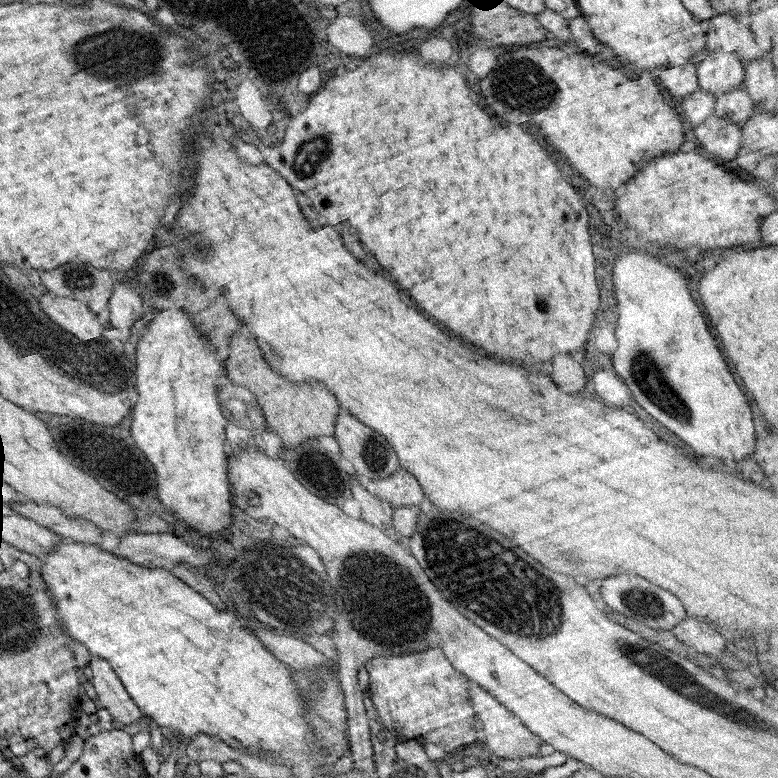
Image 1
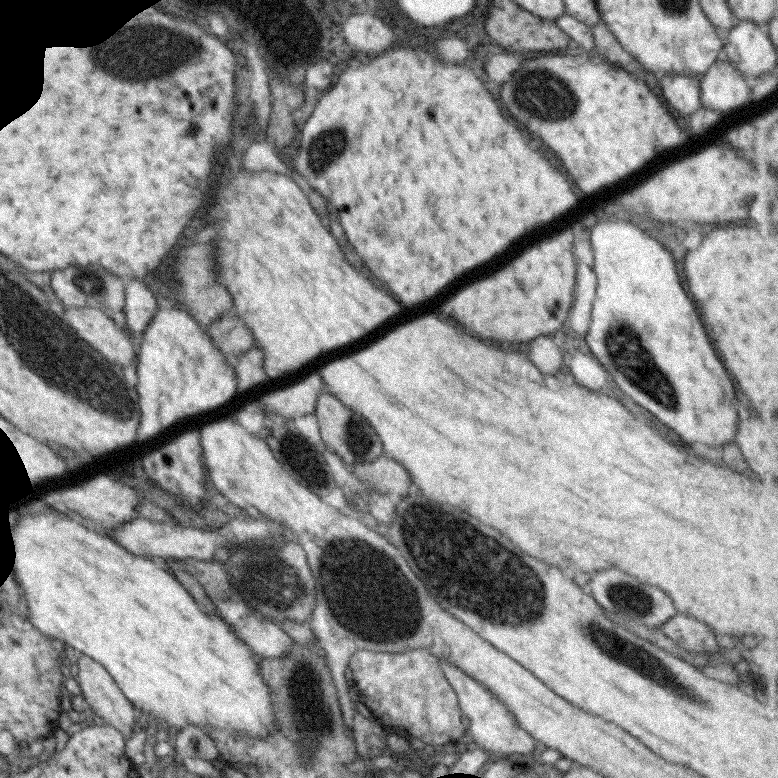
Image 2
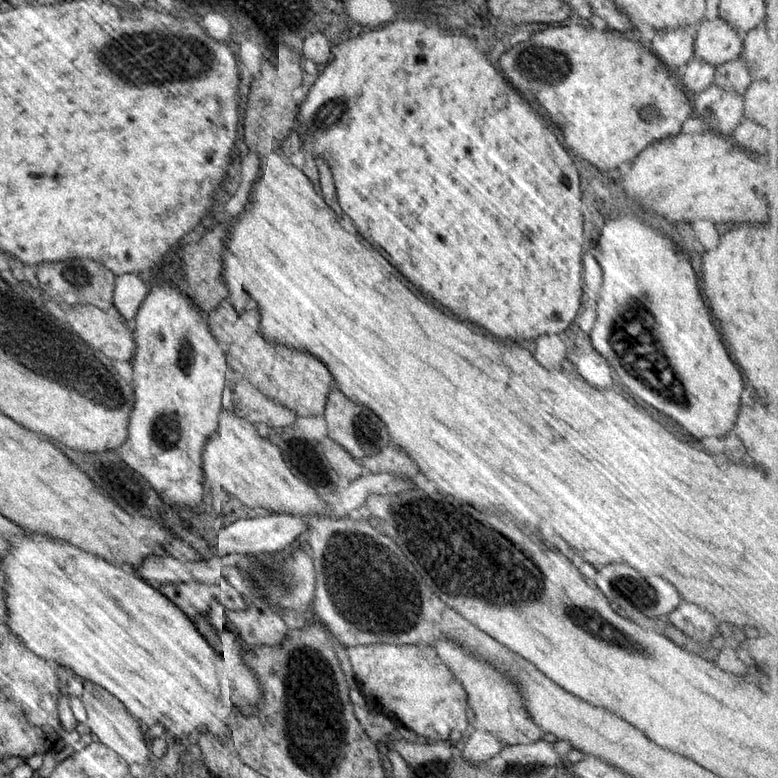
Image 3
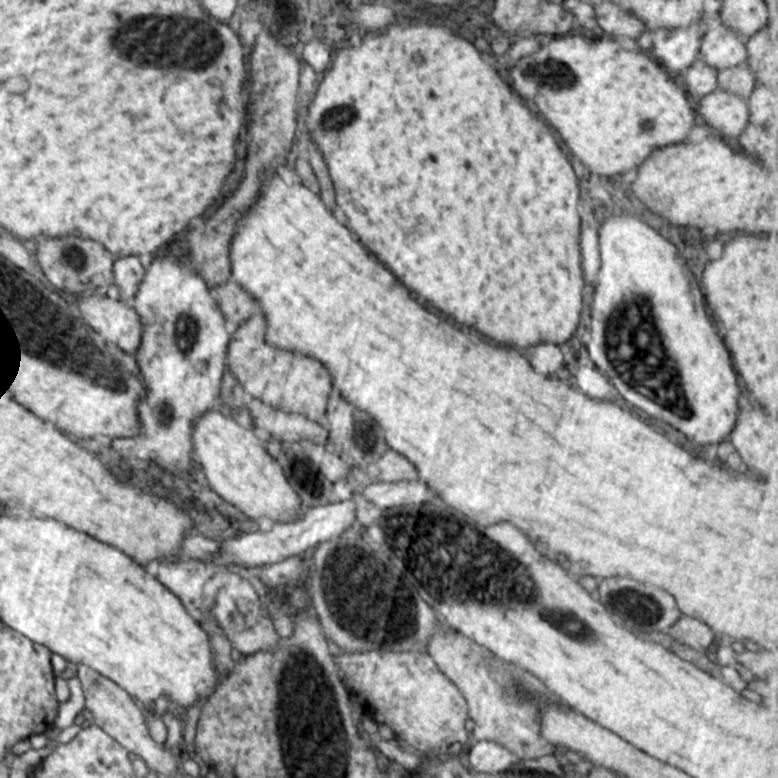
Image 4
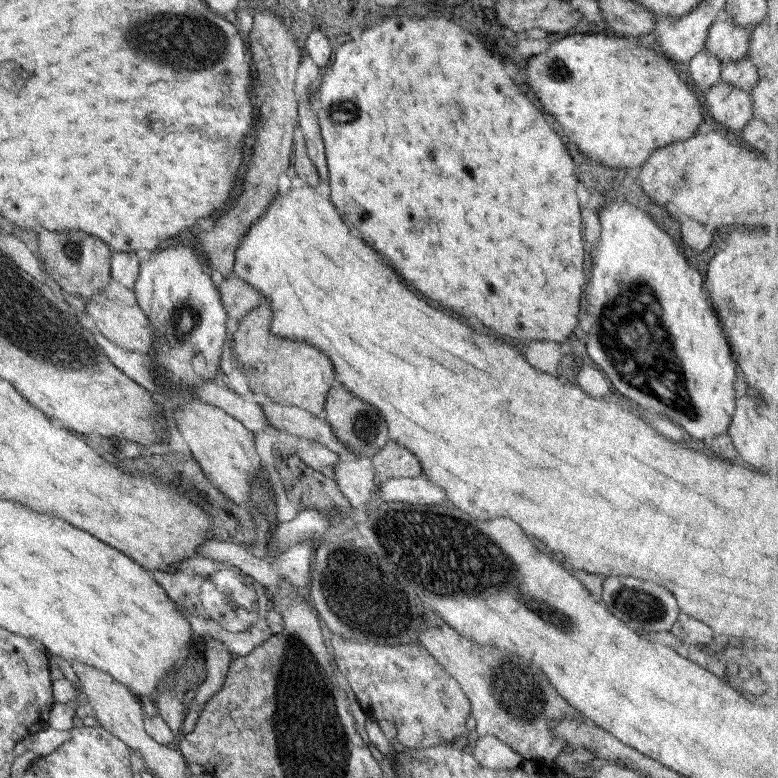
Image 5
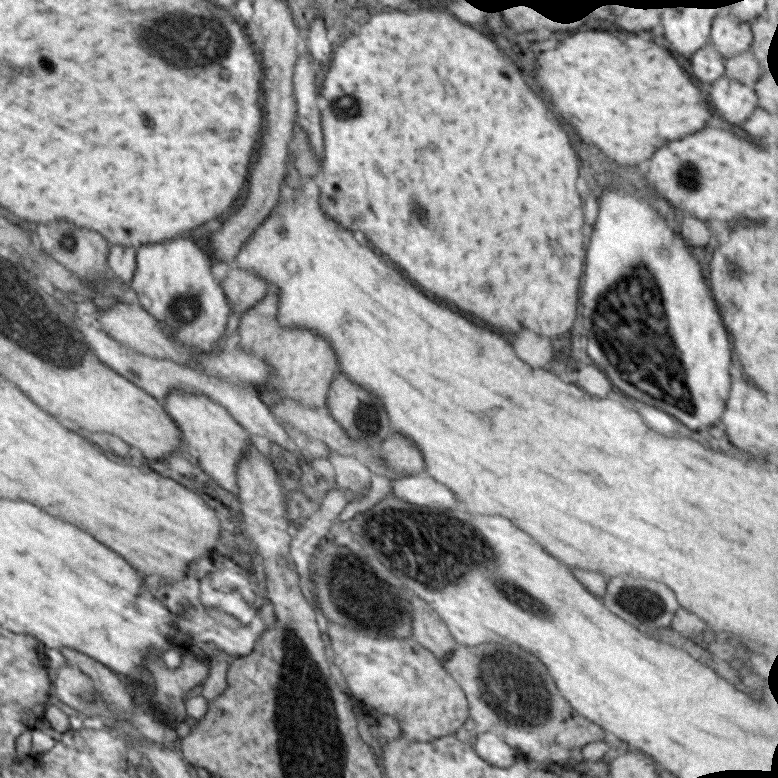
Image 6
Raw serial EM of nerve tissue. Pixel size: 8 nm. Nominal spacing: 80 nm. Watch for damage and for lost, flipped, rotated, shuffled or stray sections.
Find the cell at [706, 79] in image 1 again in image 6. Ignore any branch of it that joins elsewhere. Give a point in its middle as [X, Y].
[731, 37]

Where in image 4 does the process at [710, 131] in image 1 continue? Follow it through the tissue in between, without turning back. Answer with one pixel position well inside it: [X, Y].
[725, 114]

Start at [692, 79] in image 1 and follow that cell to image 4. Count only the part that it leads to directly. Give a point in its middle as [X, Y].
[677, 49]

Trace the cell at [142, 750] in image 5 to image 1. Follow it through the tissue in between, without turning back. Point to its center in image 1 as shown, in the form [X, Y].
[109, 686]

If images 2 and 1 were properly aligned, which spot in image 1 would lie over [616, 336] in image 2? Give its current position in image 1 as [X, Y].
[634, 349]

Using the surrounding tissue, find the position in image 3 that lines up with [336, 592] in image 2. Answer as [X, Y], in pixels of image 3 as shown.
[341, 588]

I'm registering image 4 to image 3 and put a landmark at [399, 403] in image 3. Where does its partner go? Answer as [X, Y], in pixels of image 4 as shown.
[399, 417]

